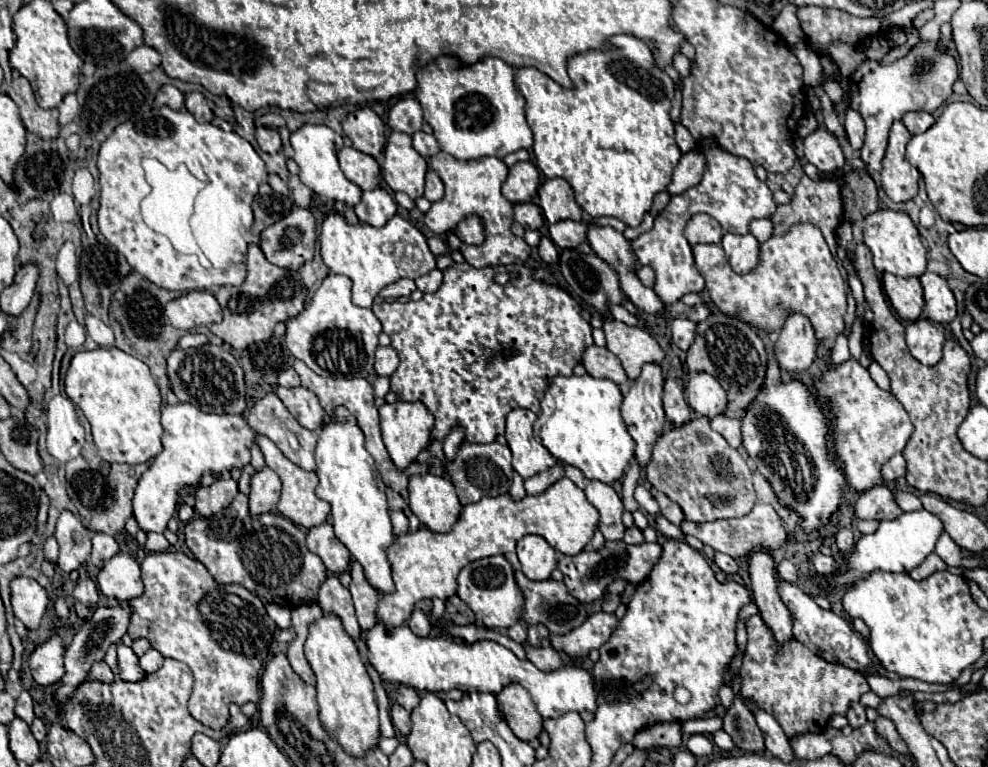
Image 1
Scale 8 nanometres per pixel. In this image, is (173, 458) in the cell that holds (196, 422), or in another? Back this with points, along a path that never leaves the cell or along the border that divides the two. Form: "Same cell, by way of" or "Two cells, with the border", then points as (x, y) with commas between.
Same cell, by way of (189, 442)

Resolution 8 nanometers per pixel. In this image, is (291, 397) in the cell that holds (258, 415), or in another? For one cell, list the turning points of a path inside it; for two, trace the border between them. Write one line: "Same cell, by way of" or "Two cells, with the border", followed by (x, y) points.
Two cells, with the border (276, 393), (281, 402), (287, 407), (287, 410), (293, 415), (293, 418), (301, 426), (318, 433)

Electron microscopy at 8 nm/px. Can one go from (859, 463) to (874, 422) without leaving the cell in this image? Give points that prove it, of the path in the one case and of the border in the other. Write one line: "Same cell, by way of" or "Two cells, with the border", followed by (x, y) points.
Same cell, by way of (872, 443)

